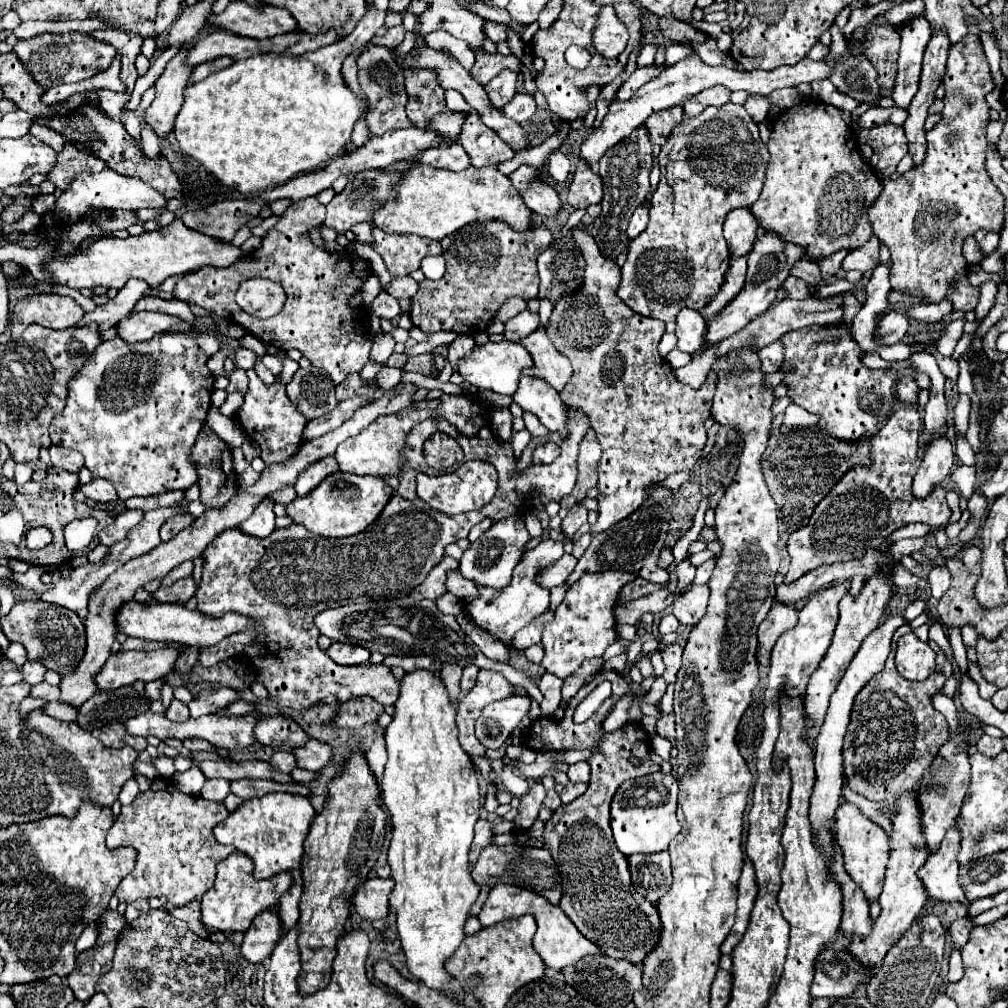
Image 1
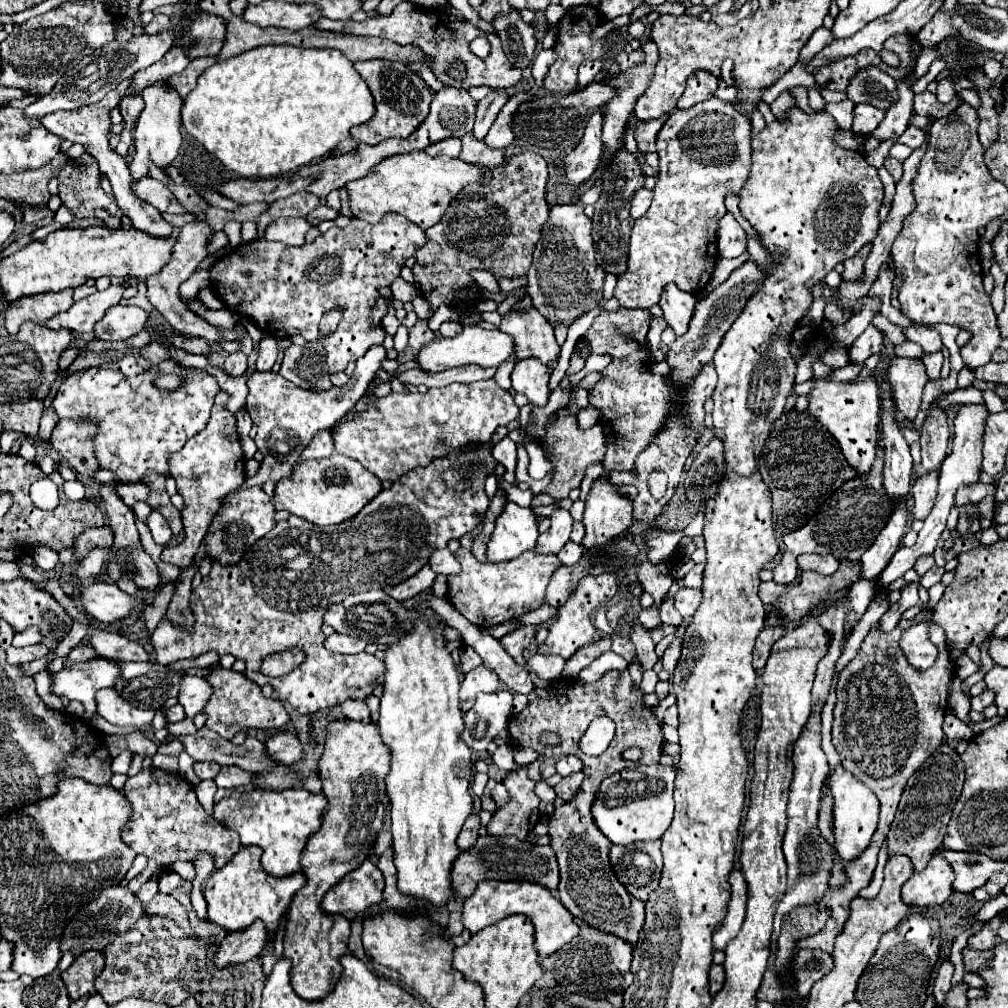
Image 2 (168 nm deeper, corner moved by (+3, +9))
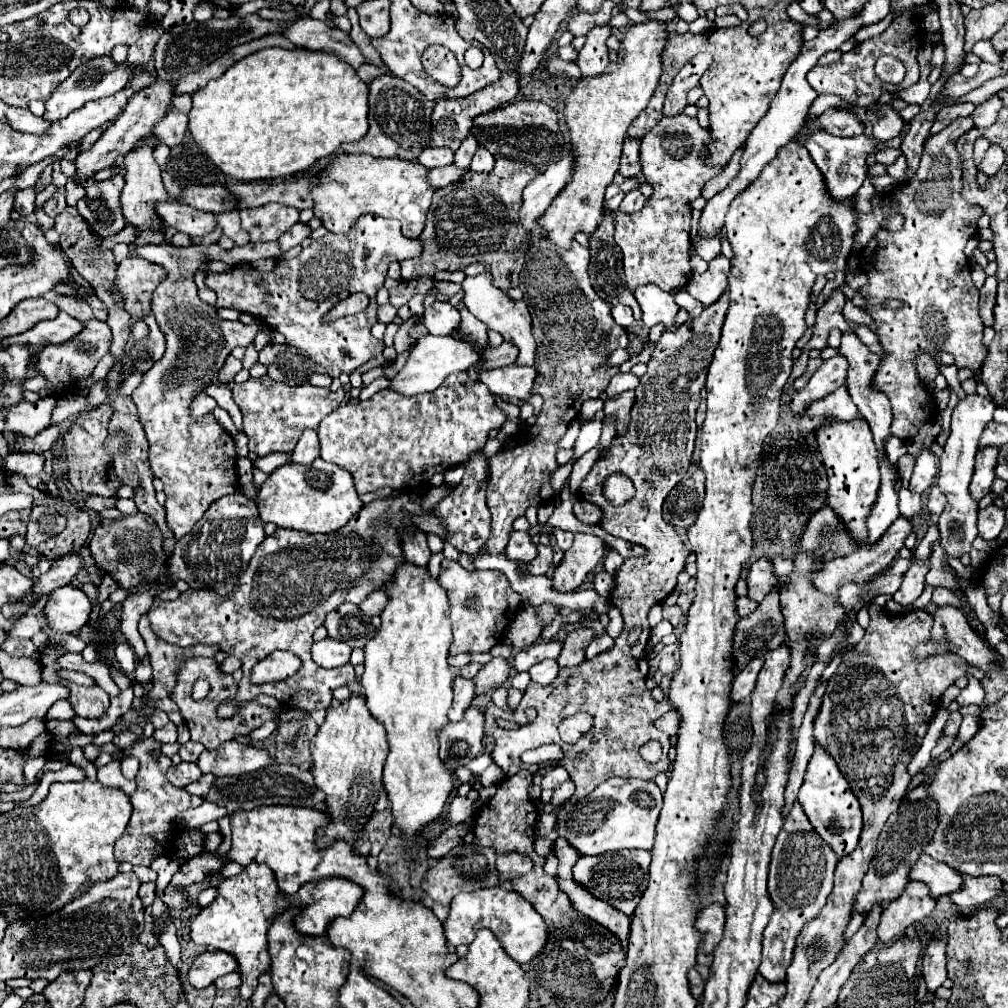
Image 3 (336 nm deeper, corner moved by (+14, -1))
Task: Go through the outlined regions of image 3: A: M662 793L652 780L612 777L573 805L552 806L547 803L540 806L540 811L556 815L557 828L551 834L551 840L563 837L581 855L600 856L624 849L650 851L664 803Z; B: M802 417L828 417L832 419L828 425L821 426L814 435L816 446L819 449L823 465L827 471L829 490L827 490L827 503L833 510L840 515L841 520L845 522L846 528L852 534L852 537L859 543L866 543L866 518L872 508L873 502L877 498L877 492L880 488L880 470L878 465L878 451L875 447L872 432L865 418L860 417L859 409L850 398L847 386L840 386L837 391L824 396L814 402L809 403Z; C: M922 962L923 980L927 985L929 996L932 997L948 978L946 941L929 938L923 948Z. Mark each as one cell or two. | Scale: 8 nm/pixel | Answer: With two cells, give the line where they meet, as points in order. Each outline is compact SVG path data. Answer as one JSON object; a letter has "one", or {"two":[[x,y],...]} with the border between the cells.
{"A":"one","B":{"two":[[859,417],[847,420],[832,420]]},"C":"one"}

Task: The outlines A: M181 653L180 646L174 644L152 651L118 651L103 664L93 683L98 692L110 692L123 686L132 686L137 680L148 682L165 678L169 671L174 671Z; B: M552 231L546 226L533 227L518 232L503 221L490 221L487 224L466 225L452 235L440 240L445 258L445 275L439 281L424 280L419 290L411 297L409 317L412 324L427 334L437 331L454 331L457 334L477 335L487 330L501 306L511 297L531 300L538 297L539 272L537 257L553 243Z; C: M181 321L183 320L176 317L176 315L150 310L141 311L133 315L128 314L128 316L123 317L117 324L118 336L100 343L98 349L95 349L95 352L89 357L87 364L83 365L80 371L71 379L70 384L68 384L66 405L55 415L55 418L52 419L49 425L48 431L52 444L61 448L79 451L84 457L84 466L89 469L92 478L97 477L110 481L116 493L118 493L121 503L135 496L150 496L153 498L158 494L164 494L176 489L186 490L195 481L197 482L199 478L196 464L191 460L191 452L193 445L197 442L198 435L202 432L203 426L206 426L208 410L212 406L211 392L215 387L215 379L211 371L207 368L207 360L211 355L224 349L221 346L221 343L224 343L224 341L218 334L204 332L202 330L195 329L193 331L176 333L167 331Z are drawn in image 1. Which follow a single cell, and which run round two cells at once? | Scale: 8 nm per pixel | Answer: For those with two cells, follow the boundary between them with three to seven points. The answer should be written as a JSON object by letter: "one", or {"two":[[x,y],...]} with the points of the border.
{"A":"one","B":"one","C":{"two":[[167,331],[156,332],[148,340],[144,341],[130,342],[118,336]]}}

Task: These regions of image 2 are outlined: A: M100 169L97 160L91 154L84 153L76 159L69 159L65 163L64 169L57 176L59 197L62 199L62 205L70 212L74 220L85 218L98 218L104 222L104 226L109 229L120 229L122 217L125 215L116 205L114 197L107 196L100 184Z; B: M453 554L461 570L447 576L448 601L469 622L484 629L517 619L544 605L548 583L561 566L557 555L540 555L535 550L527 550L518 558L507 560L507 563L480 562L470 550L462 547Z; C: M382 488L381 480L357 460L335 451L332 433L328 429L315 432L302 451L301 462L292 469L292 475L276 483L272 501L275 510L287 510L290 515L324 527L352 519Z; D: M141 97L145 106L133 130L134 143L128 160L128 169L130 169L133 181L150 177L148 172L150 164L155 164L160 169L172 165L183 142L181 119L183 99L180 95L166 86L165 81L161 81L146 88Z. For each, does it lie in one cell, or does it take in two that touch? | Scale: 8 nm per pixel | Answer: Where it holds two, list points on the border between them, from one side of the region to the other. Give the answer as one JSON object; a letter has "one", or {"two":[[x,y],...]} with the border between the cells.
{"A":"one","B":"one","C":{"two":[[334,451],[322,458],[301,461]]},"D":"one"}

